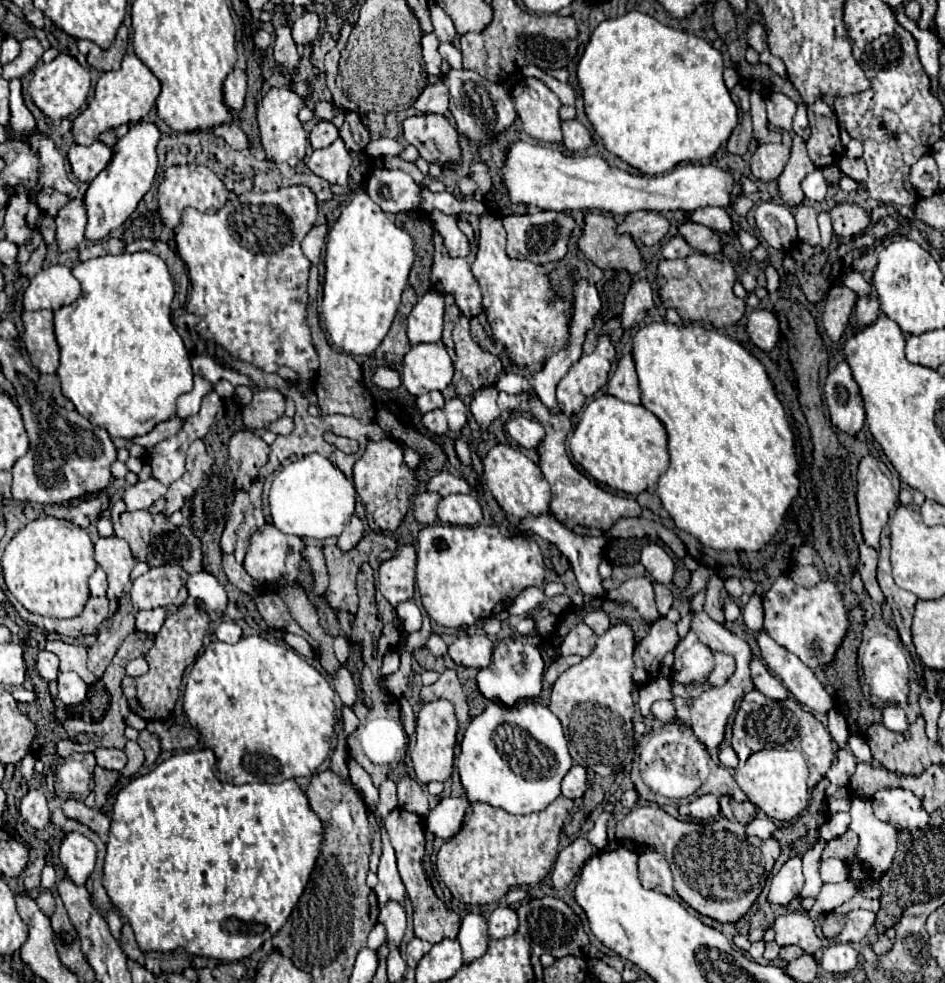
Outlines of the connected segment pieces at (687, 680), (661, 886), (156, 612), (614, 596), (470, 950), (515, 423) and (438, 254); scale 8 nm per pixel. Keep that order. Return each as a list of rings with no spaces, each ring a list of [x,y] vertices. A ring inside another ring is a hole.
[[[693,630],[677,644],[673,680],[681,684],[691,684],[695,680],[705,680],[713,670],[713,652],[707,648]]]
[[[645,852],[639,856],[639,880],[643,888],[661,894],[673,894],[673,876],[667,860],[659,852]]]
[[[153,608],[153,610],[141,610],[137,614],[137,630],[157,634],[165,622],[165,608]]]
[[[647,576],[625,580],[619,588],[609,590],[607,598],[617,602],[631,602],[639,610],[639,614],[649,622],[655,622],[659,618],[659,612],[655,606],[653,582]]]
[[[467,914],[461,920],[461,930],[457,940],[461,944],[465,964],[483,956],[483,952],[491,942],[491,936],[487,932],[487,920],[481,914]]]
[[[511,416],[505,420],[505,432],[521,446],[527,450],[537,448],[539,440],[543,438],[543,426],[535,420],[529,420],[525,416]]]
[[[441,234],[433,236],[435,258],[431,268],[431,284],[441,294],[453,294],[459,310],[465,316],[481,312],[481,290],[471,274],[467,258],[451,258],[443,246]]]

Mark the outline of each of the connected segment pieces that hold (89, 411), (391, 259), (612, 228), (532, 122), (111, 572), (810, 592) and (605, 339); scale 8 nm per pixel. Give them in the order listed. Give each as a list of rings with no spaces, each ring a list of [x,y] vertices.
[[[137,252],[137,254],[119,254],[119,256],[101,256],[101,258],[93,258],[87,262],[77,262],[71,268],[73,276],[79,280],[81,284],[81,296],[77,298],[77,302],[73,302],[71,306],[63,306],[59,310],[55,310],[53,315],[54,333],[57,336],[57,344],[59,344],[59,352],[61,352],[61,364],[57,370],[57,376],[61,378],[61,390],[63,396],[69,398],[77,412],[81,416],[85,416],[93,426],[97,428],[105,428],[109,432],[111,438],[135,438],[141,434],[151,432],[159,422],[169,420],[171,416],[175,416],[175,402],[183,392],[189,392],[193,388],[193,372],[191,372],[191,364],[189,364],[189,354],[185,350],[185,344],[181,340],[181,336],[177,334],[173,322],[171,322],[171,304],[173,296],[175,296],[175,288],[173,288],[173,281],[169,276],[169,270],[165,266],[165,262],[151,254],[151,252]]]
[[[365,190],[355,192],[351,204],[329,230],[325,250],[327,272],[318,312],[333,347],[355,356],[377,350],[395,318],[413,260],[411,236],[397,228]]]
[[[585,212],[583,232],[577,238],[577,248],[589,256],[599,268],[627,270],[637,274],[641,270],[641,254],[629,234],[617,232],[617,220],[605,212]]]
[[[525,78],[511,92],[523,130],[541,142],[561,142],[559,98],[537,78]]]
[[[117,536],[99,538],[95,544],[95,560],[107,572],[109,578],[107,598],[121,600],[125,596],[125,586],[131,584],[129,574],[135,566],[135,558],[131,554],[129,544],[125,540],[119,540]]]
[[[787,574],[775,578],[773,586],[763,594],[765,608],[765,632],[811,670],[825,670],[833,662],[847,628],[849,616],[843,604],[841,590],[835,580],[821,580],[813,588],[803,588],[795,584]]]
[[[601,334],[591,354],[581,354],[579,362],[571,366],[565,378],[557,384],[559,408],[565,416],[571,416],[583,408],[601,386],[607,384],[611,362],[615,360],[615,348],[609,336]]]

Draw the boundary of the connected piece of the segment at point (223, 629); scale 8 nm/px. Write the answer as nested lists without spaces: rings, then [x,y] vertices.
[[[221,622],[215,630],[215,636],[221,640],[221,642],[227,642],[227,644],[235,644],[239,638],[241,638],[241,626],[237,622]]]

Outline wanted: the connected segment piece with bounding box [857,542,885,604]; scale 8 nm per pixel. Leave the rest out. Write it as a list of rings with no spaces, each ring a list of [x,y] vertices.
[[[861,542],[861,544],[859,544],[859,564],[857,564],[859,574],[861,574],[861,578],[863,578],[863,584],[865,584],[865,590],[869,592],[869,596],[871,596],[875,602],[883,604],[883,602],[885,602],[885,596],[883,596],[879,584],[877,584],[877,578],[875,578],[877,560],[879,560],[879,552],[877,552],[875,548],[867,546],[865,542]]]

